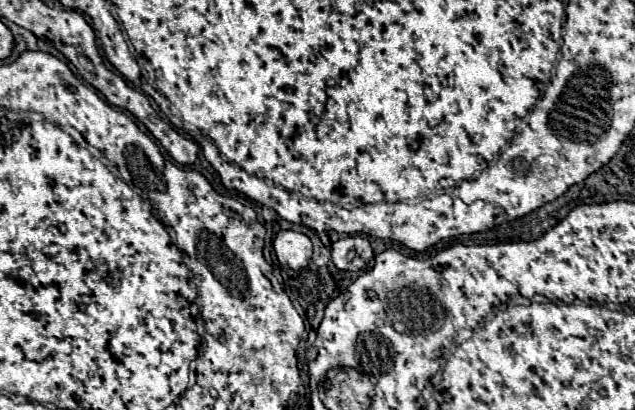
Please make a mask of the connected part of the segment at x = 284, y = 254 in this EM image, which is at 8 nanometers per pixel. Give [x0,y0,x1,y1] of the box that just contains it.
[275,230,311,270]

